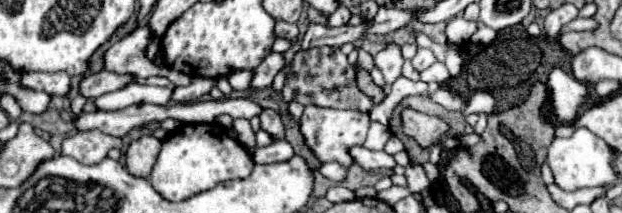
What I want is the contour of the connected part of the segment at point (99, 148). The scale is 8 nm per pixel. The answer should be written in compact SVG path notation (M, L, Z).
M88 130L78 132L74 136L68 136L62 142L62 154L76 158L82 164L96 164L102 158L106 158L108 150L122 148L122 140L116 136L108 136L100 130Z

